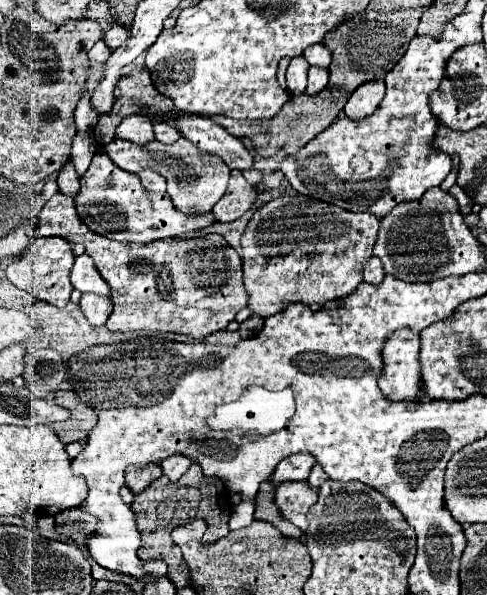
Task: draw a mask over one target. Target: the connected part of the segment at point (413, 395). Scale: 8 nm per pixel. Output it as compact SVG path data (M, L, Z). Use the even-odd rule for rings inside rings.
M400 329L392 333L382 347L382 375L378 379L378 387L382 395L390 401L420 401L422 397L422 369L420 369L420 333L410 329Z

